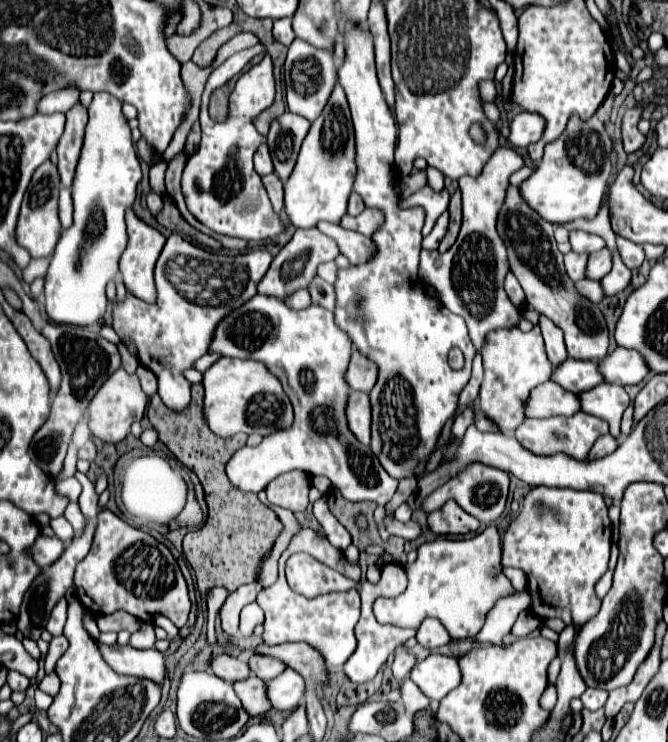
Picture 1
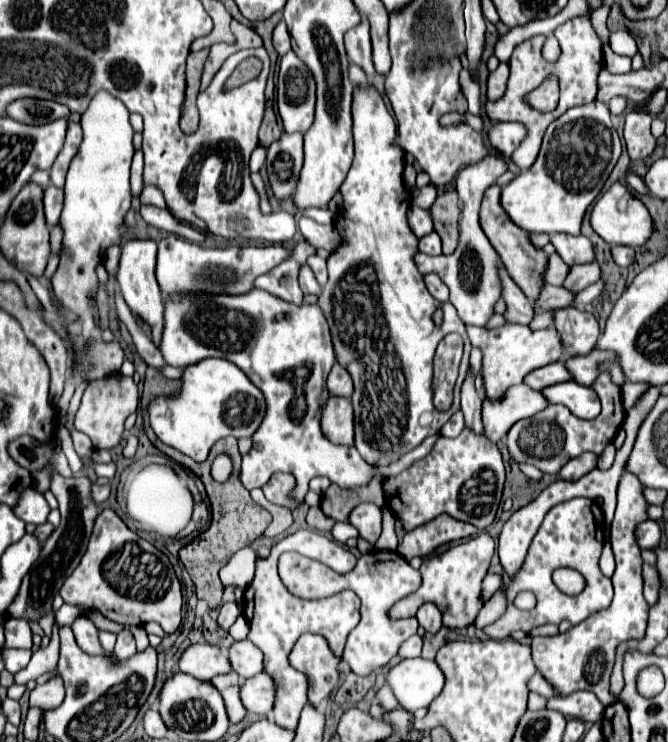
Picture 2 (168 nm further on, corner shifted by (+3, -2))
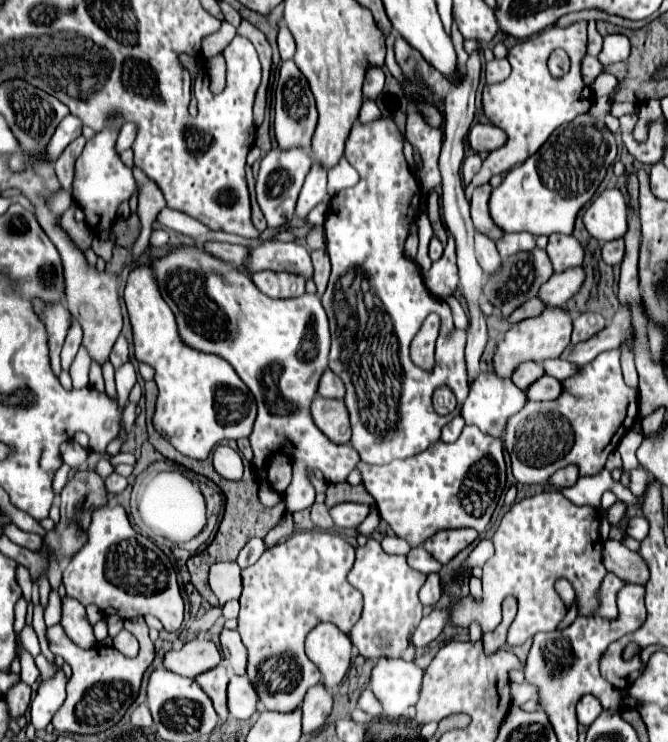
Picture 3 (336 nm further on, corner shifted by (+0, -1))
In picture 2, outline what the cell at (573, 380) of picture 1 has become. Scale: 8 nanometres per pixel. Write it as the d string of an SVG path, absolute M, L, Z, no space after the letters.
M559 360L549 366L533 370L533 374L529 374L529 378L525 378L525 384L533 386L533 390L543 390L545 386L553 386L553 384L569 382L569 380L573 380L573 374L567 370L565 362Z

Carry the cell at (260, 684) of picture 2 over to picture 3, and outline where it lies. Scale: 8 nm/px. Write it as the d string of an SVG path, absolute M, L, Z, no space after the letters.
M232 677L228 683L228 711L234 719L250 719L256 713L258 697L248 677Z

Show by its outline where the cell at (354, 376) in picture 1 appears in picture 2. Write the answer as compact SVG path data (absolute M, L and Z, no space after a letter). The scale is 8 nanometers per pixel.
M335 364L329 378L327 378L327 390L335 396L345 396L345 398L351 398L353 394L353 380L347 372L345 366L341 364Z

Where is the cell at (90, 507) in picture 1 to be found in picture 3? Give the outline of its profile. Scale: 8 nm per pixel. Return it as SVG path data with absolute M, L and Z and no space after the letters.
M112 473L112 475L106 477L106 489L108 489L110 493L120 493L120 491L124 491L126 487L128 487L128 479L126 479L126 477L122 477L122 475L118 475L118 473Z

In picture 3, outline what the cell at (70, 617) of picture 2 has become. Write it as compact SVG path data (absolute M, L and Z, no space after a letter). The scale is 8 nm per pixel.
M50 589L48 607L44 609L44 621L48 627L52 627L60 621L60 595L58 595L56 589Z

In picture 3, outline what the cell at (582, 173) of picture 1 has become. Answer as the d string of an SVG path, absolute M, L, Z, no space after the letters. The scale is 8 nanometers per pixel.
M586 113L578 115L572 123L564 123L556 129L538 153L504 175L502 183L492 189L488 203L490 217L504 233L528 231L532 235L570 235L576 213L592 199L614 159L616 139L608 127Z

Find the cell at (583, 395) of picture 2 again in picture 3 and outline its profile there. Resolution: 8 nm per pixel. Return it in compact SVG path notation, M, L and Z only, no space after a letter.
M540 377L536 379L528 389L526 389L526 397L528 401L552 401L562 393L562 383L556 381L554 377Z

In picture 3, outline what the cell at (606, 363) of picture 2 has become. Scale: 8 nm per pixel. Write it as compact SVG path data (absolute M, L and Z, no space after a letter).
M548 359L548 361L542 361L542 367L544 367L544 373L558 379L558 381L564 381L566 377L570 377L574 371L578 371L576 365L570 365L568 361L560 361L560 359Z

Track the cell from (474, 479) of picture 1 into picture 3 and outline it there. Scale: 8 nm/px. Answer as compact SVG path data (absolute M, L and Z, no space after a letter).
M464 427L464 431L454 443L436 441L434 445L430 445L430 449L426 449L424 453L418 453L416 457L410 457L408 461L392 461L380 467L358 463L358 471L362 475L364 489L376 501L380 519L384 519L398 537L406 539L410 547L418 547L442 529L472 527L478 533L486 529L506 481L506 465L504 465L502 449L504 449L502 439L488 437L480 433L480 429L476 427Z

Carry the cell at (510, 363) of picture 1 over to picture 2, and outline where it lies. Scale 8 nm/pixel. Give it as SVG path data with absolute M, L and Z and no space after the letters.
M505 324L501 328L491 328L491 330L467 326L467 334L471 344L483 352L481 376L489 400L503 398L507 388L511 388L513 384L521 384L525 376L531 374L535 368L543 368L551 362L557 362L563 356L561 340L557 338L557 330L553 326L535 332L529 326L521 326L521 324Z

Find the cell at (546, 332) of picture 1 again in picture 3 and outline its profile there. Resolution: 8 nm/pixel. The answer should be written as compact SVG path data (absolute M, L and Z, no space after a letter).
M476 233L474 235L474 241L476 241L476 257L478 257L478 263L480 267L484 269L484 273L496 273L496 269L500 269L500 255L496 251L496 245L490 237L482 235L482 233Z

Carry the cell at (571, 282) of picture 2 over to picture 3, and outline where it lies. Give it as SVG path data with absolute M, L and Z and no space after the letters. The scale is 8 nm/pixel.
M572 267L572 269L566 269L564 273L556 273L540 287L538 299L546 307L562 305L578 293L582 281L584 281L584 269L582 267Z

